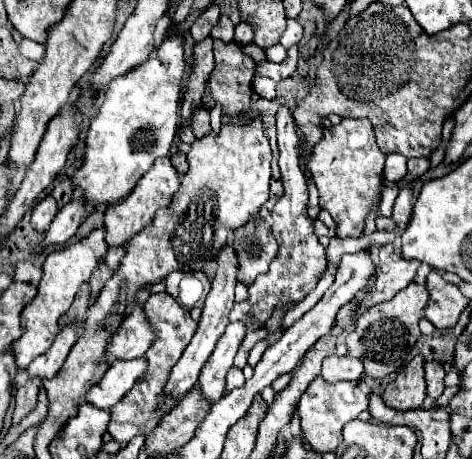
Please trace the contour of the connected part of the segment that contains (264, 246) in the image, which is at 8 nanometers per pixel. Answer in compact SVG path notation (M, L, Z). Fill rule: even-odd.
M255 214L243 228L233 230L235 256L239 260L239 276L237 280L249 286L257 274L267 272L271 260L277 256L277 240L271 234L267 222Z

